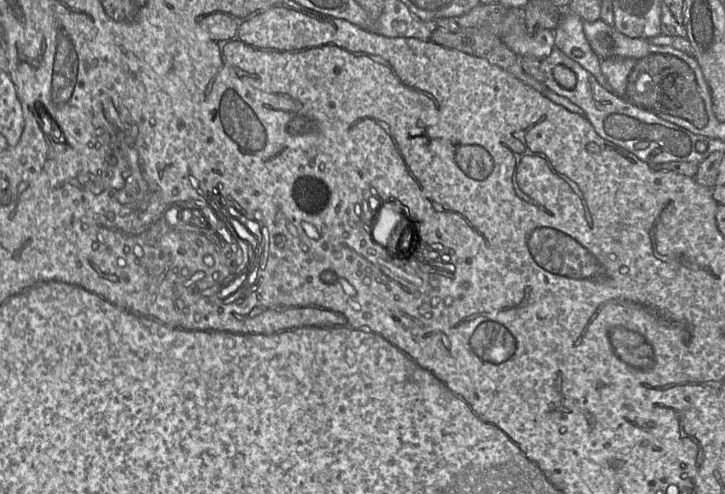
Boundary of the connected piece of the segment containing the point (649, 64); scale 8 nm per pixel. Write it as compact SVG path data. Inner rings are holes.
M653 53L640 59L611 57L601 60L601 71L616 93L640 108L684 118L697 128L708 123L693 69L673 55Z

